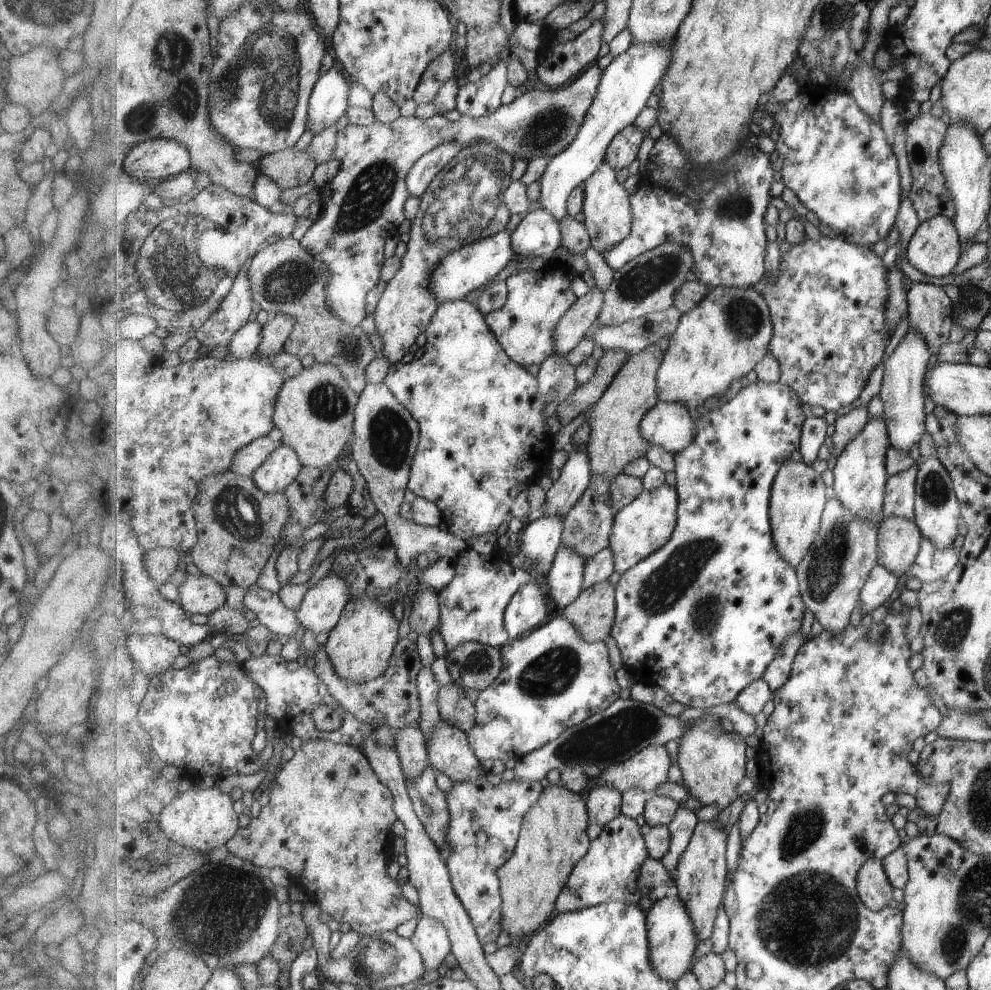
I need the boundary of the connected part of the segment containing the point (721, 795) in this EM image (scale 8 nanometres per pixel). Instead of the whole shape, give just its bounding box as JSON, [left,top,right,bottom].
[677,715,749,811]

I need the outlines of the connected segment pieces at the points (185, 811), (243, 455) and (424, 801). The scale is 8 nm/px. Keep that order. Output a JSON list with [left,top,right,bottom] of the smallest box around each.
[[157,785,241,855],[231,434,283,477],[407,766,453,862]]

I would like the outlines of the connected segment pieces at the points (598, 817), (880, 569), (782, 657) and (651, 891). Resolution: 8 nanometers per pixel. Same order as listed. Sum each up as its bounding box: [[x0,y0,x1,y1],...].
[[586,785,622,827],[860,565,901,617],[763,632,804,691],[639,857,678,903]]

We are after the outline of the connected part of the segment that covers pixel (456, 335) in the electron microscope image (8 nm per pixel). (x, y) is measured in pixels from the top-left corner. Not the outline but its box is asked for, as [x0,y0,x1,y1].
[384,299,554,541]

